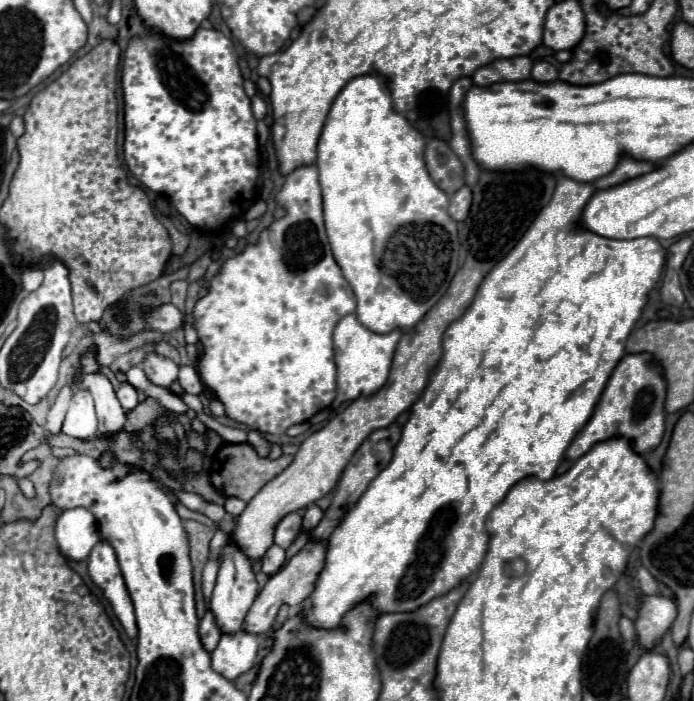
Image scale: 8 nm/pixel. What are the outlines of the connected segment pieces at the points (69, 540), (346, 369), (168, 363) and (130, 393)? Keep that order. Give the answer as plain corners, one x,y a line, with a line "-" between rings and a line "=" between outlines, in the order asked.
72,508
58,514
54,536
60,552
76,562
88,558
94,544
100,540
96,518
86,508
=
354,314
344,316
336,324
336,328
334,328
334,346
336,346
334,360
336,360
336,368
338,368
338,376
336,376
338,396
336,396
334,406
352,402
360,396
372,396
372,394
376,394
376,390
380,390
386,384
392,356
394,356
400,336
402,336
402,330
392,330
388,334
376,334
376,332
364,328
356,320
=
150,352
142,360
142,370
158,386
170,386
178,378
178,364
162,354
=
122,382
116,394
118,394
118,400
126,412
130,412
138,404
138,390
130,382

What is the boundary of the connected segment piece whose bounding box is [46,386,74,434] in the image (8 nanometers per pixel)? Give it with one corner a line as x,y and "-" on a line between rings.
64,386
54,402
54,406
50,408
48,412
48,418
46,418
46,430
50,434
60,434
62,430
62,422
64,422
64,416
66,416
66,410
68,410
68,404
70,404
70,398
72,398
72,388
70,386

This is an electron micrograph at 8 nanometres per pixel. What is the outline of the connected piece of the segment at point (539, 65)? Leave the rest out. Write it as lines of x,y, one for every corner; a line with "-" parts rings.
536,62
532,68
532,78
536,82
554,82
558,78
558,70
550,62

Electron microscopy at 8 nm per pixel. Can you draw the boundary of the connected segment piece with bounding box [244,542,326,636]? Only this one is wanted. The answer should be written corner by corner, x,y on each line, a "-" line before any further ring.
308,542
290,562
286,562
280,572
276,572
268,582
266,586
260,590
260,594
256,596
254,604
250,606
248,614
246,614
246,620
244,620
244,630
248,630
250,634
266,634
274,620
276,620
276,614
278,614
278,608
282,604
290,604
292,608
300,606
308,594
314,590
314,584
316,584
316,578
324,566
324,552
326,552
326,542
322,544
312,544

